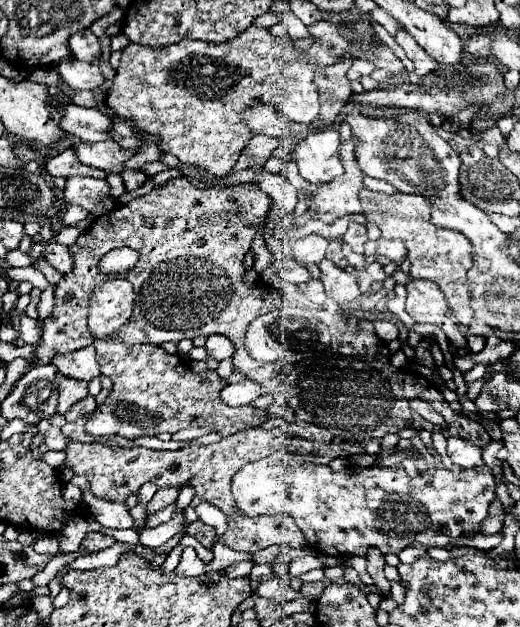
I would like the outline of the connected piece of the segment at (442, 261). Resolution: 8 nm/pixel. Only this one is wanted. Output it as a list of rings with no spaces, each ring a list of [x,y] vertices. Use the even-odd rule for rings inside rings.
[[[362,189],[360,201],[364,207],[364,217],[370,223],[376,223],[382,231],[384,239],[400,239],[408,247],[408,259],[412,263],[410,275],[414,279],[432,279],[440,285],[444,295],[448,297],[450,309],[458,323],[468,325],[472,321],[472,309],[470,309],[470,295],[466,287],[466,271],[474,265],[472,259],[472,243],[452,229],[436,227],[430,221],[430,209],[432,203],[424,199],[422,195],[408,195],[408,193],[394,193],[384,195],[378,191]]]

